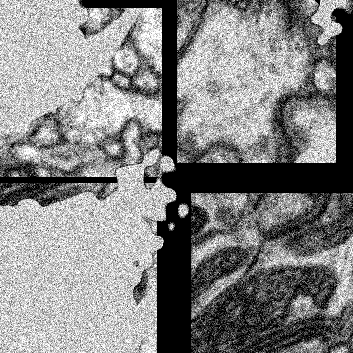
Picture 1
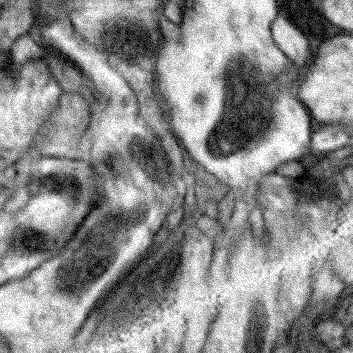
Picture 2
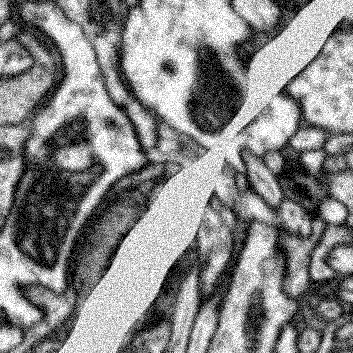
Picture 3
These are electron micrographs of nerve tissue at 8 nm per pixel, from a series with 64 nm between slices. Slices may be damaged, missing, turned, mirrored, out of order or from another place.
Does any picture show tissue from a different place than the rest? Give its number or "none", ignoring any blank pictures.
none

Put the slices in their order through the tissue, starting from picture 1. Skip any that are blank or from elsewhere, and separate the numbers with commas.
1, 3, 2

